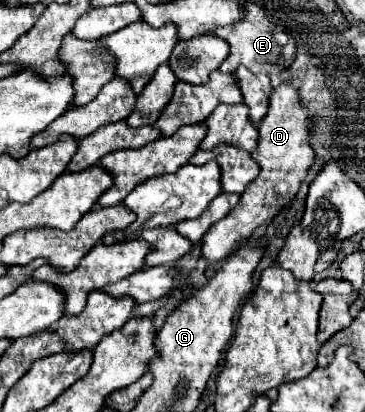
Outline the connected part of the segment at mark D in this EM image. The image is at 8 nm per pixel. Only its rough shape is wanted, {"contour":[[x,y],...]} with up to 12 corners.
{"contour":[[281,82],[251,154],[259,176],[201,242],[213,268],[275,218],[313,164],[299,82]]}

